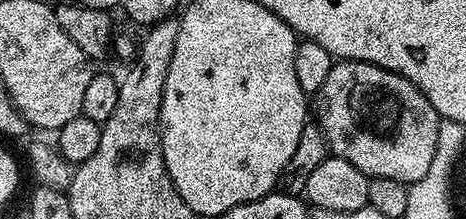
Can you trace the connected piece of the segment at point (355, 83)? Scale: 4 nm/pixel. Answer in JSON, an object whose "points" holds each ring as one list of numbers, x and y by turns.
{"points":[[340,60,329,71,329,76,325,79,325,83,321,86,321,91,314,94,313,97,313,113,317,116,317,124,321,127,321,131,327,140,327,148,334,156,345,159,349,163,353,163,353,167,357,167,357,171,361,171,369,179,380,177,381,179,397,179,398,181,406,181,408,183,415,182,429,168,429,163,433,160,433,153,437,148,437,129,441,120,437,110,431,106,429,99,421,92,413,83,409,83,409,79,405,79,396,73,389,73,387,70,371,65,368,61,345,61]]}

